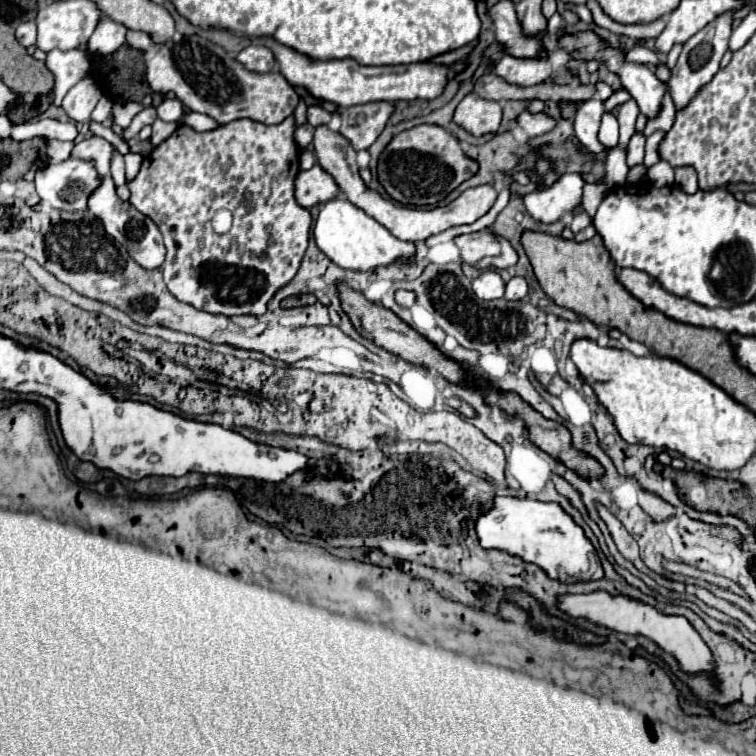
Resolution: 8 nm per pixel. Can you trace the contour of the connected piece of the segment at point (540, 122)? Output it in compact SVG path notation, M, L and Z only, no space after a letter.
M522 112L518 118L516 118L518 126L528 134L528 136L542 136L546 132L550 132L556 124L556 120L552 120L550 116L546 114L530 114L530 112Z

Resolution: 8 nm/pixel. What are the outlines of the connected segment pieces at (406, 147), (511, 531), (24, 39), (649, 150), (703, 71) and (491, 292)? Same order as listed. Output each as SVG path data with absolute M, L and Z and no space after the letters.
M420 124L400 132L390 140L378 160L378 182L392 200L410 208L436 206L474 174L478 174L478 162L468 158L460 142L436 124Z
M496 498L492 510L478 518L476 532L484 548L506 550L508 554L520 556L524 562L538 564L554 580L582 582L604 576L600 558L582 528L554 502Z
M22 22L16 30L16 38L22 46L34 46L36 44L36 22Z
M654 132L654 134L650 134L650 136L646 138L646 154L648 154L648 158L652 160L652 162L648 162L650 166L654 166L654 164L660 160L656 148L658 148L658 144L660 144L662 136L664 136L664 132Z
M728 10L728 14L720 14L720 18L712 20L708 26L704 26L700 32L696 32L688 42L684 42L684 50L682 50L676 66L672 68L672 76L668 80L668 88L670 88L672 100L678 110L684 108L696 96L696 92L704 84L708 84L714 78L714 74L718 72L720 60L722 60L724 52L728 50L728 38L732 34L734 14L736 14L736 10Z
M484 270L472 280L472 290L480 300L494 300L504 296L504 282L496 270Z

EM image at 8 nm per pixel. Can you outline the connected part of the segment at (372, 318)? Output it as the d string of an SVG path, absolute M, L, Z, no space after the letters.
M340 284L340 286L338 286L338 294L340 294L342 310L348 314L352 326L356 328L356 332L358 332L360 336L368 338L368 340L374 342L376 346L380 346L380 348L384 348L384 350L388 350L388 352L392 352L392 354L408 360L408 362L424 364L424 366L428 366L428 368L434 368L436 372L440 372L446 380L450 380L450 382L454 382L454 384L460 384L460 382L462 382L464 370L462 370L456 362L444 358L426 338L422 338L416 330L412 330L408 324L404 324L392 310L388 310L388 308L384 308L384 306L380 306L380 304L374 304L374 302L370 302L370 300L366 300L366 296L364 296L360 290L350 288L348 284L346 284L346 286Z

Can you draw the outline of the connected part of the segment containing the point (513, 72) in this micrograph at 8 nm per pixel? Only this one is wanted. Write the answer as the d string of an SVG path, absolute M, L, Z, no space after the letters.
M542 54L540 60L520 60L520 58L504 56L494 66L494 72L508 84L534 86L538 82L548 80L552 74L552 68L550 68L550 60L546 54Z

